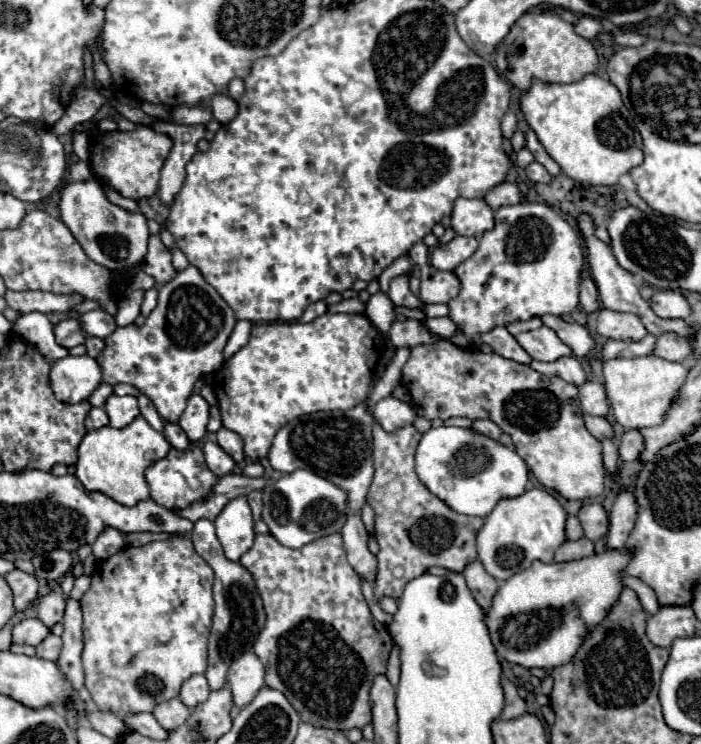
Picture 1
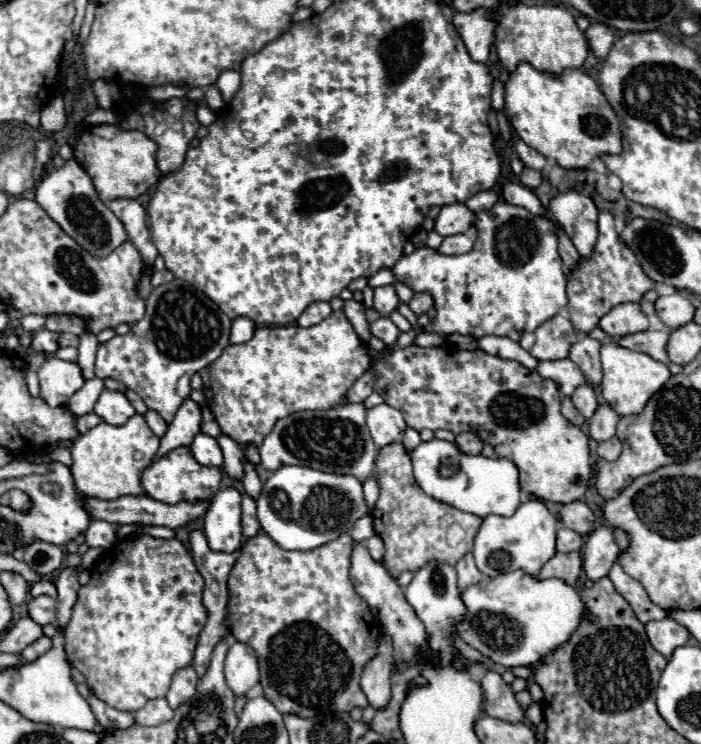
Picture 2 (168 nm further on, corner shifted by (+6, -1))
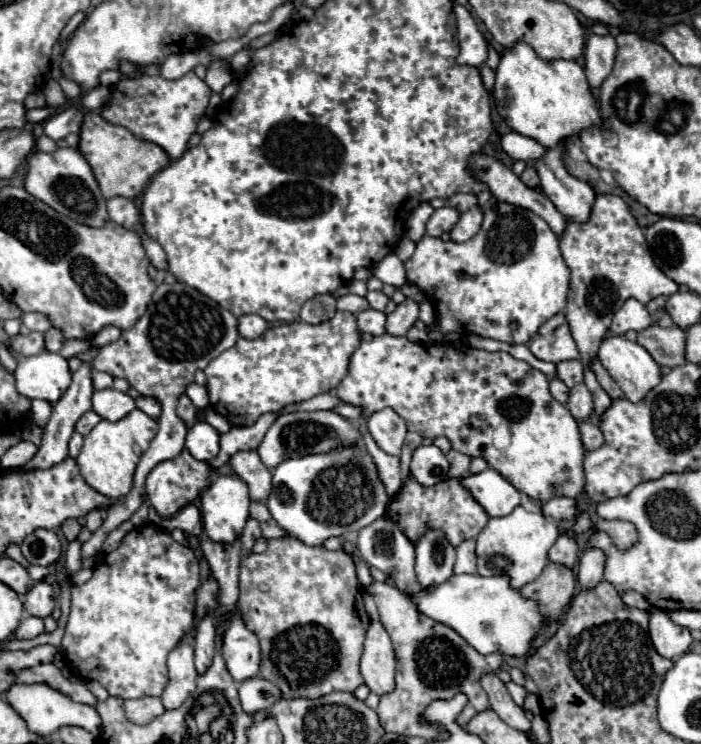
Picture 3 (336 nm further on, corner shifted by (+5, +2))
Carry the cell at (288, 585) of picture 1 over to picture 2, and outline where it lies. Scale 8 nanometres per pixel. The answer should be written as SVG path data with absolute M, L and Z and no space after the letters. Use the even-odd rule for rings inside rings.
M255 535L245 539L241 555L231 569L229 625L233 625L233 637L253 647L259 659L265 697L283 715L313 719L323 713L351 711L353 707L365 709L369 705L359 687L359 679L363 667L377 655L381 627L349 581L351 545L353 539L341 535L311 551L285 551L269 535Z

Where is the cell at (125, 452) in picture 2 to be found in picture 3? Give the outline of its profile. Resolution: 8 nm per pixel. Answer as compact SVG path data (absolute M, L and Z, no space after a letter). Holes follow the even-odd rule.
M138 408L118 422L100 420L98 426L94 426L94 430L90 430L90 434L84 436L84 446L76 458L76 464L86 484L110 500L126 496L132 486L136 464L140 462L140 456L146 452L156 432L158 422Z

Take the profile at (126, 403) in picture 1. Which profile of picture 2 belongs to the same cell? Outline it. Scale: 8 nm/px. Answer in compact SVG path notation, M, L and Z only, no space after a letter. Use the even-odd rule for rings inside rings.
M103 389L99 399L97 399L97 403L95 403L95 413L105 423L119 427L119 425L125 425L125 421L135 415L135 409L131 407L131 403L125 397L125 393Z

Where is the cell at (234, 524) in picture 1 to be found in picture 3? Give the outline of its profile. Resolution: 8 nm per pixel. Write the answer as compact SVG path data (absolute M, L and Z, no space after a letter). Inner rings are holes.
M222 474L216 476L206 490L200 494L200 514L202 514L202 524L206 516L206 528L204 532L208 534L210 540L214 542L234 542L248 520L248 506L250 506L250 496L248 496L248 486L244 480L240 480L236 474Z

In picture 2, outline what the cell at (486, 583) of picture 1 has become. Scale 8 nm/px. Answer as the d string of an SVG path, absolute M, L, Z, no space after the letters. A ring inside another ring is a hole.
M467 553L459 563L457 563L457 575L459 575L459 589L465 591L467 587L479 583L483 579L483 573L477 569L475 561L473 561L473 555Z

